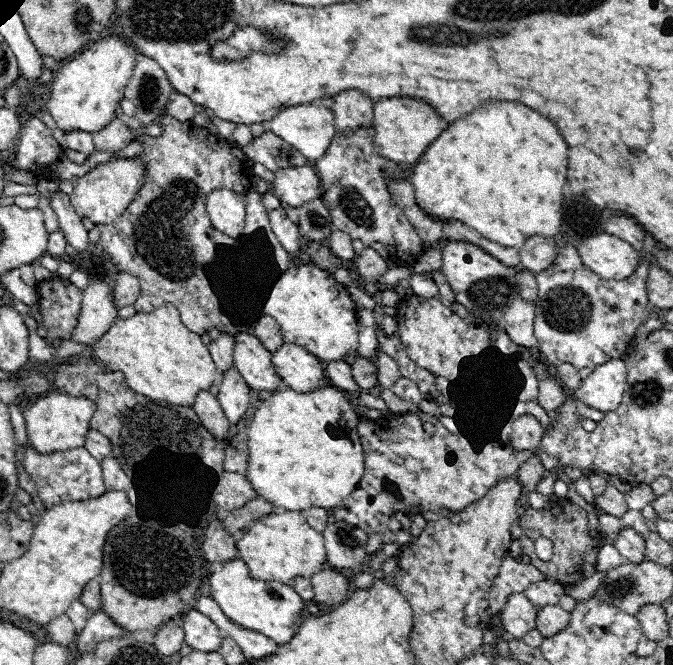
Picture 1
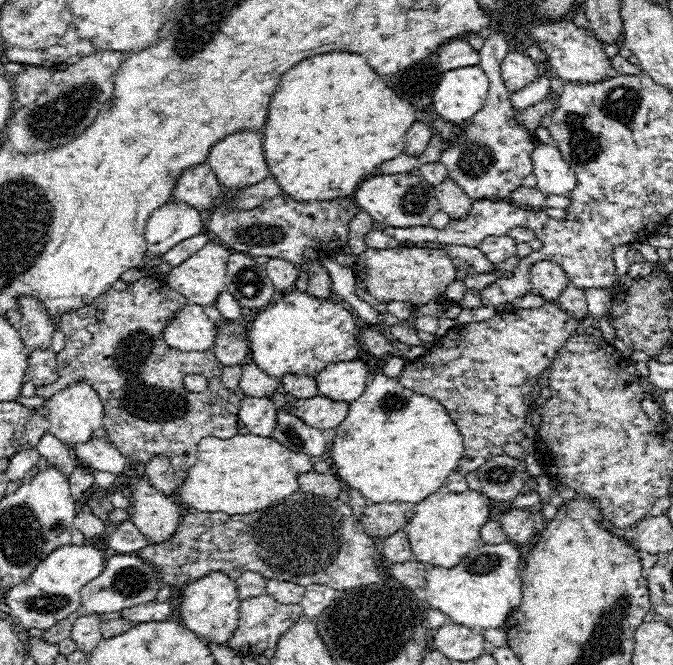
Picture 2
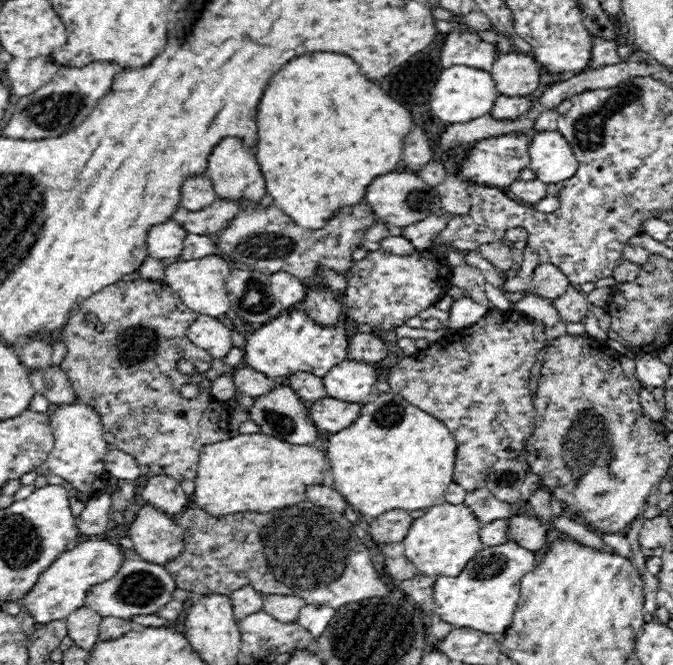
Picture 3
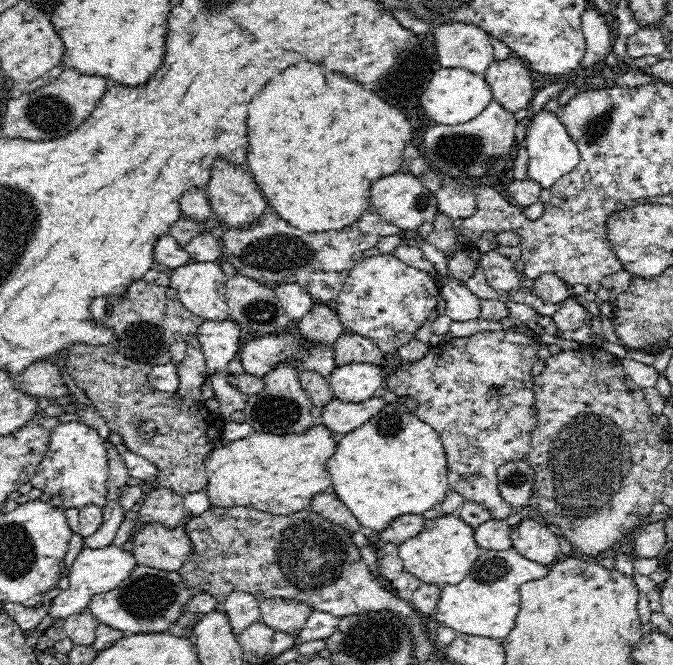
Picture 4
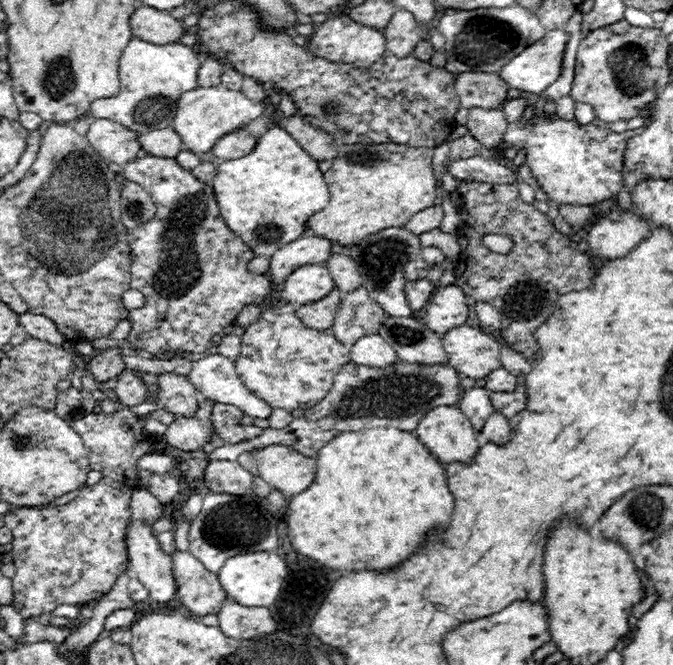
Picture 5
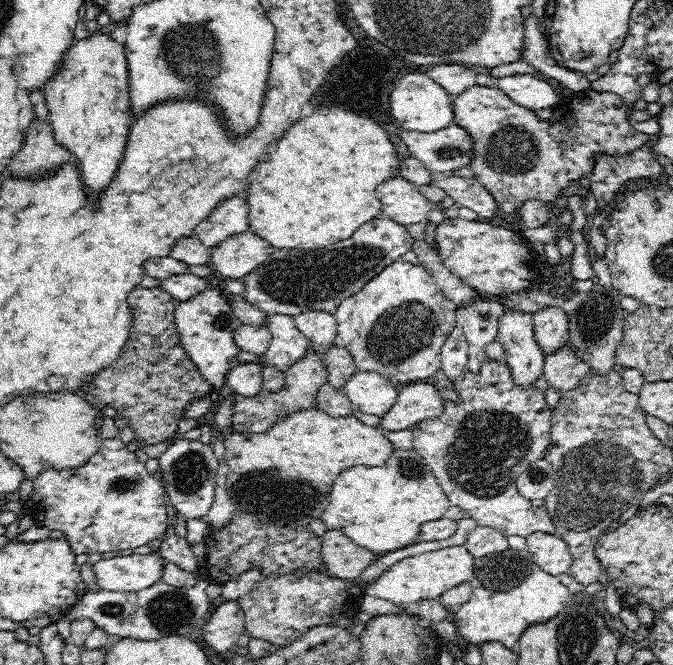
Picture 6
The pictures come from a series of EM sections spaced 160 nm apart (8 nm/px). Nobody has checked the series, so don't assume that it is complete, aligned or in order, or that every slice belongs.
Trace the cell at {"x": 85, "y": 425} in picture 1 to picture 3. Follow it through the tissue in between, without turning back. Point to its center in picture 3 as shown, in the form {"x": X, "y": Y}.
{"x": 216, "y": 637}

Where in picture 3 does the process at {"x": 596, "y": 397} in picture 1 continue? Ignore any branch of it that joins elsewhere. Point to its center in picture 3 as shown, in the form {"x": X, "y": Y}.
{"x": 552, "y": 158}

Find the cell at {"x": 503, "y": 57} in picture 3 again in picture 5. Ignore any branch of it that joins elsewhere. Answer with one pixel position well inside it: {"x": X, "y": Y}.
{"x": 199, "y": 589}

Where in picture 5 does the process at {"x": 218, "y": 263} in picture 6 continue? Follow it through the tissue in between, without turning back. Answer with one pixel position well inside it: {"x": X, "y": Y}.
{"x": 444, "y": 430}

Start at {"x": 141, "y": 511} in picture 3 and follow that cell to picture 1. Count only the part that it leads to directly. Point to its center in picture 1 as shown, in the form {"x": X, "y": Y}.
{"x": 98, "y": 315}

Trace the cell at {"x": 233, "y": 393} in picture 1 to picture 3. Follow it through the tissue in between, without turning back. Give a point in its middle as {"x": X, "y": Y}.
{"x": 281, "y": 414}

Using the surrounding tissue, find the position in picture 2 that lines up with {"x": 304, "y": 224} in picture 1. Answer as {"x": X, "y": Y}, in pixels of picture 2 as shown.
{"x": 237, "y": 276}

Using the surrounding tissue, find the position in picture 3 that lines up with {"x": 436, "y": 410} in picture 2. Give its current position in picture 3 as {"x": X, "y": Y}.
{"x": 435, "y": 413}

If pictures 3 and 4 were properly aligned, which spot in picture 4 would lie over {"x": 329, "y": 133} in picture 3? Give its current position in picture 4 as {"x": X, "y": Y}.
{"x": 329, "y": 133}

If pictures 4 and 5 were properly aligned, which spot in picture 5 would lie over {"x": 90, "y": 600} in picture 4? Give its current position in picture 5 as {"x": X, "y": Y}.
{"x": 551, "y": 39}

